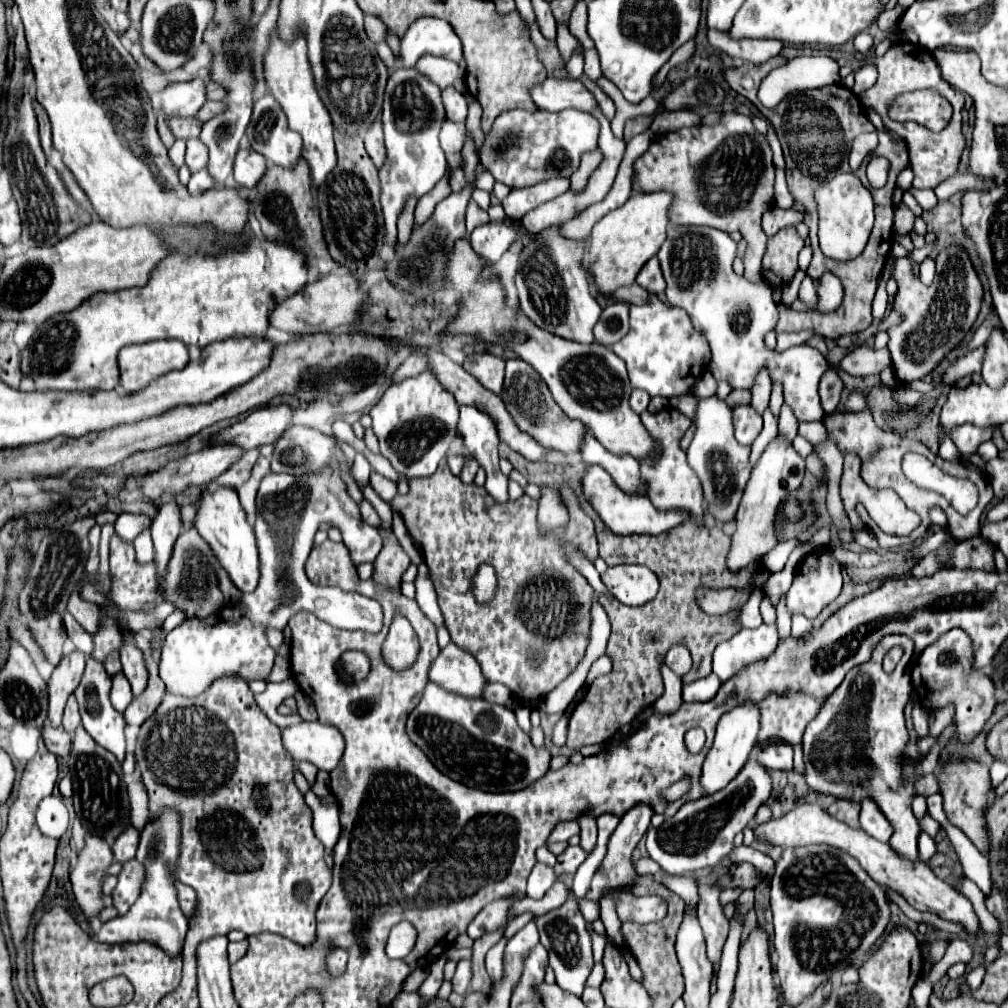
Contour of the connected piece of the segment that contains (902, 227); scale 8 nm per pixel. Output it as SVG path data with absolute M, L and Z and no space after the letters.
M896 205L896 219L894 219L894 233L896 235L908 235L908 231L914 225L914 213L904 205Z

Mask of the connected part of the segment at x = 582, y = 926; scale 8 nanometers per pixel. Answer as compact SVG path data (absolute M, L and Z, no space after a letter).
M570 899L562 907L548 911L546 915L534 917L534 923L540 931L540 943L546 947L550 955L550 967L556 973L556 983L568 993L582 993L584 983L594 967L592 961L592 937L588 933L586 919L578 909L578 901Z

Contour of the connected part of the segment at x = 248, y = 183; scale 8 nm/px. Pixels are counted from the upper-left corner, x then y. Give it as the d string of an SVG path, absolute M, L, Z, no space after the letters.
M240 149L234 161L234 179L240 187L252 189L260 181L260 175L266 173L266 167L268 161L260 153L252 149Z

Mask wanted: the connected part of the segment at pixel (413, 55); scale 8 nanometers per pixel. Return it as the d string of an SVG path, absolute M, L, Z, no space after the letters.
M422 17L414 21L400 41L400 57L404 67L414 67L424 55L444 57L460 63L464 59L460 39L448 21L436 17Z

